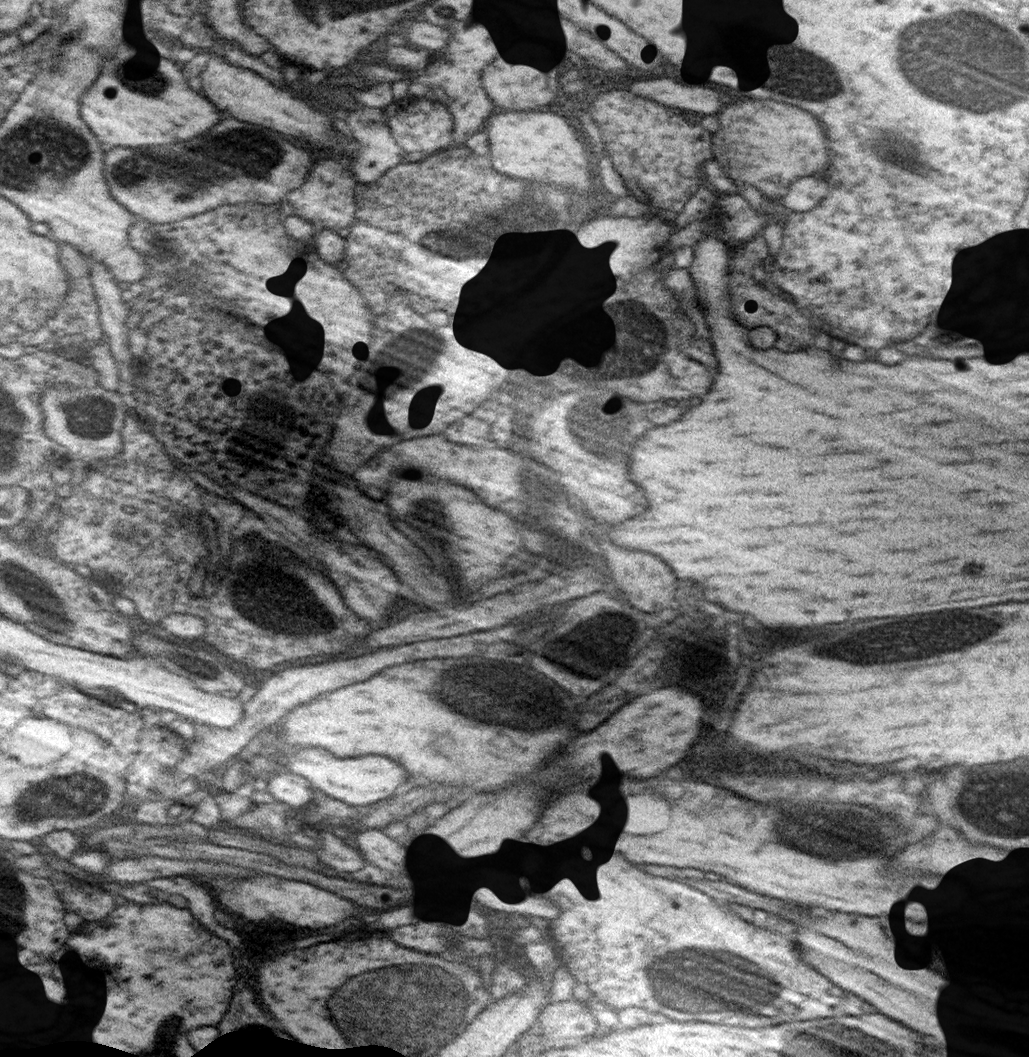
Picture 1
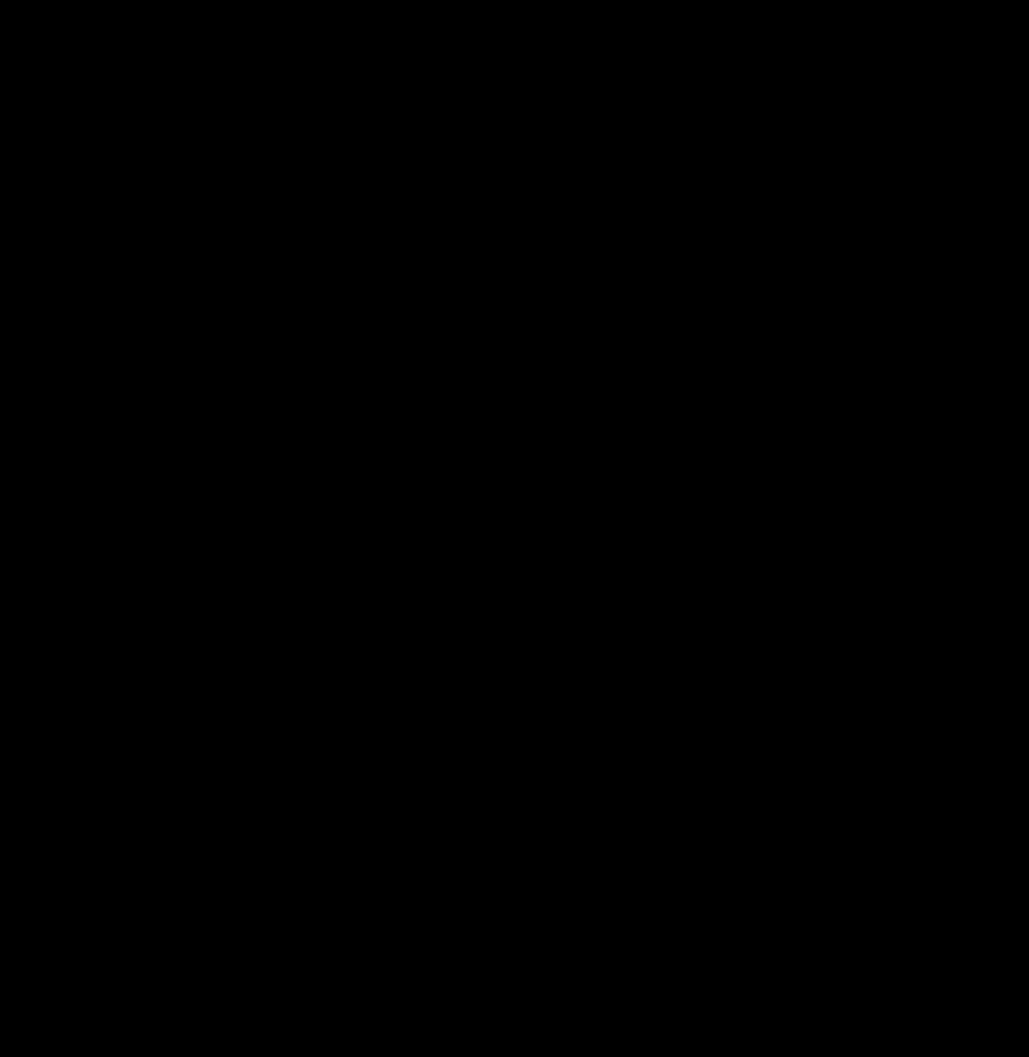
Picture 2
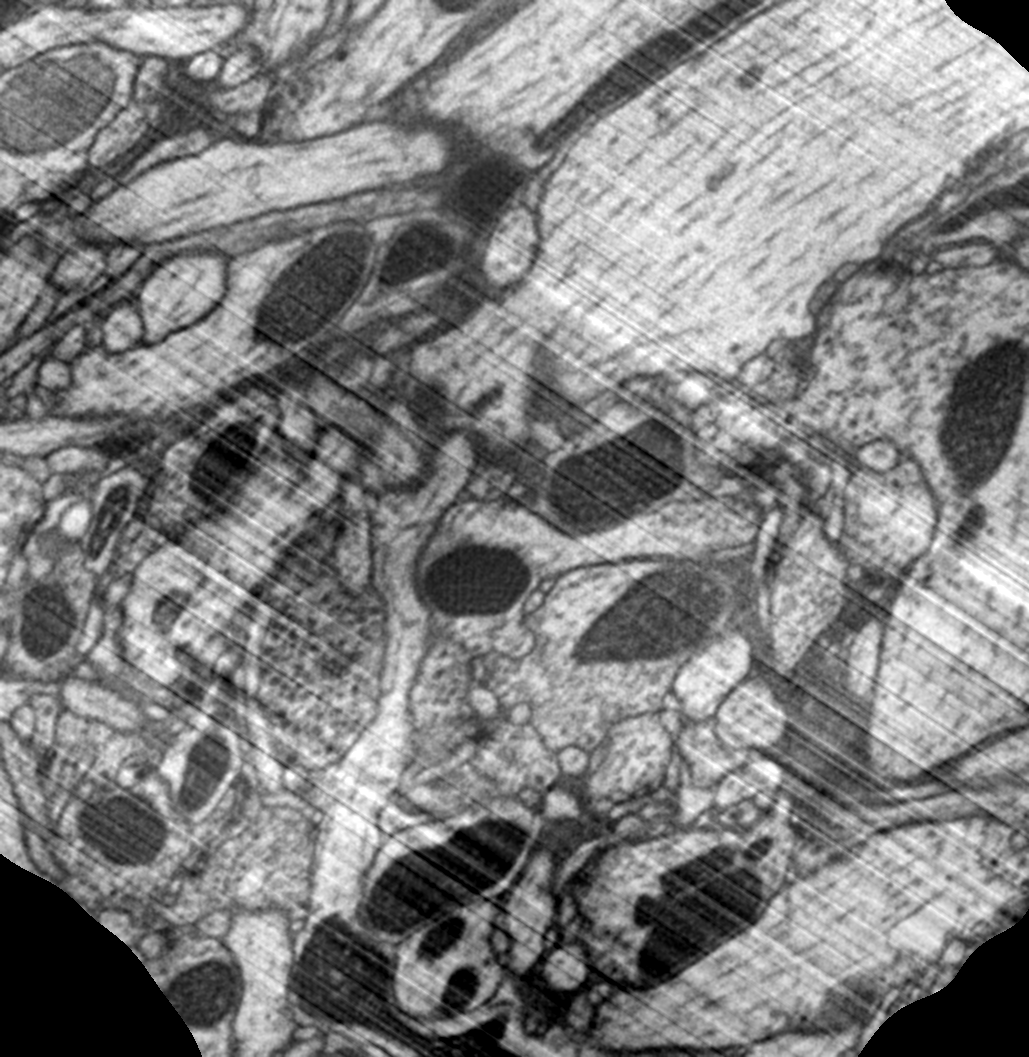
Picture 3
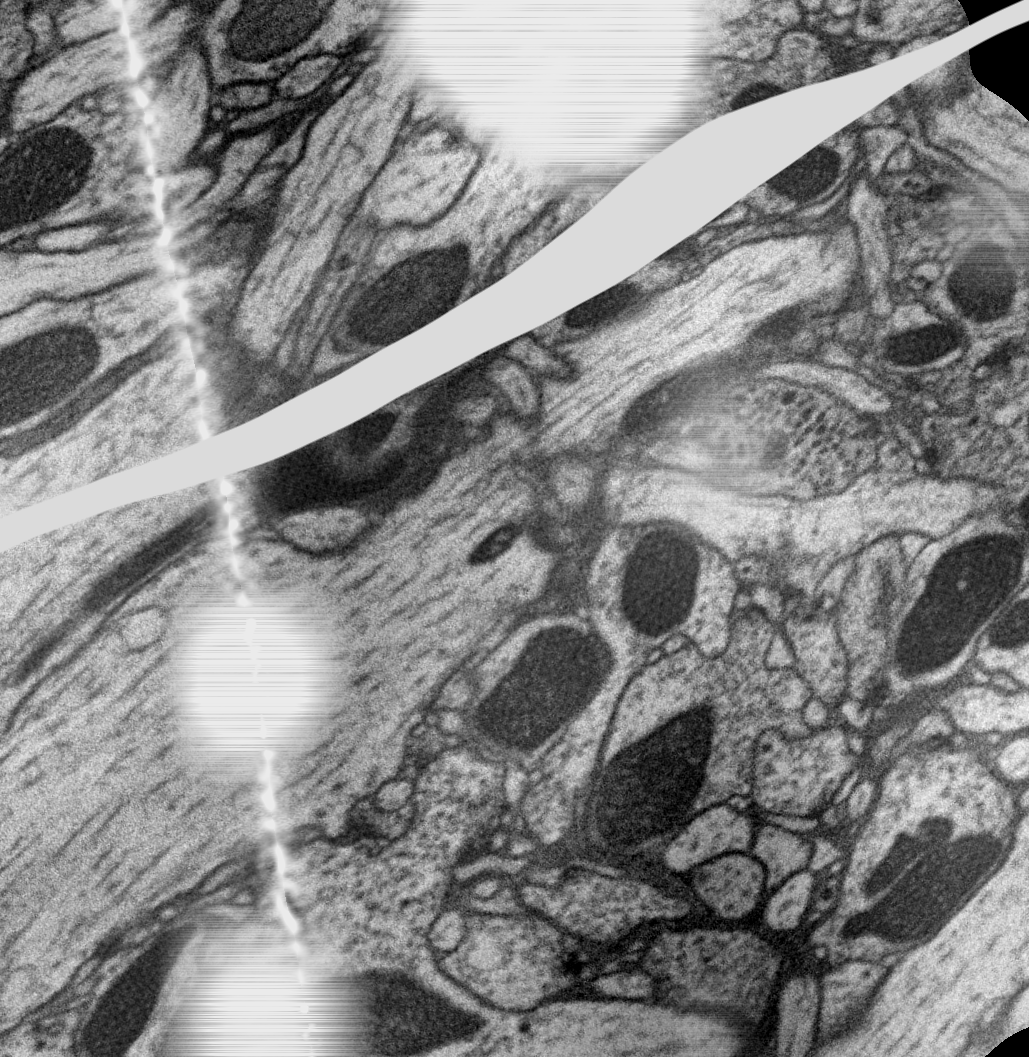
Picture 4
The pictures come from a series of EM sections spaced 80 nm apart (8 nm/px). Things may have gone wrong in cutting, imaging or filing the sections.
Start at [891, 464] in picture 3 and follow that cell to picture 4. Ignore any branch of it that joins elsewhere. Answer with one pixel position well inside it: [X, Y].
[447, 929]

